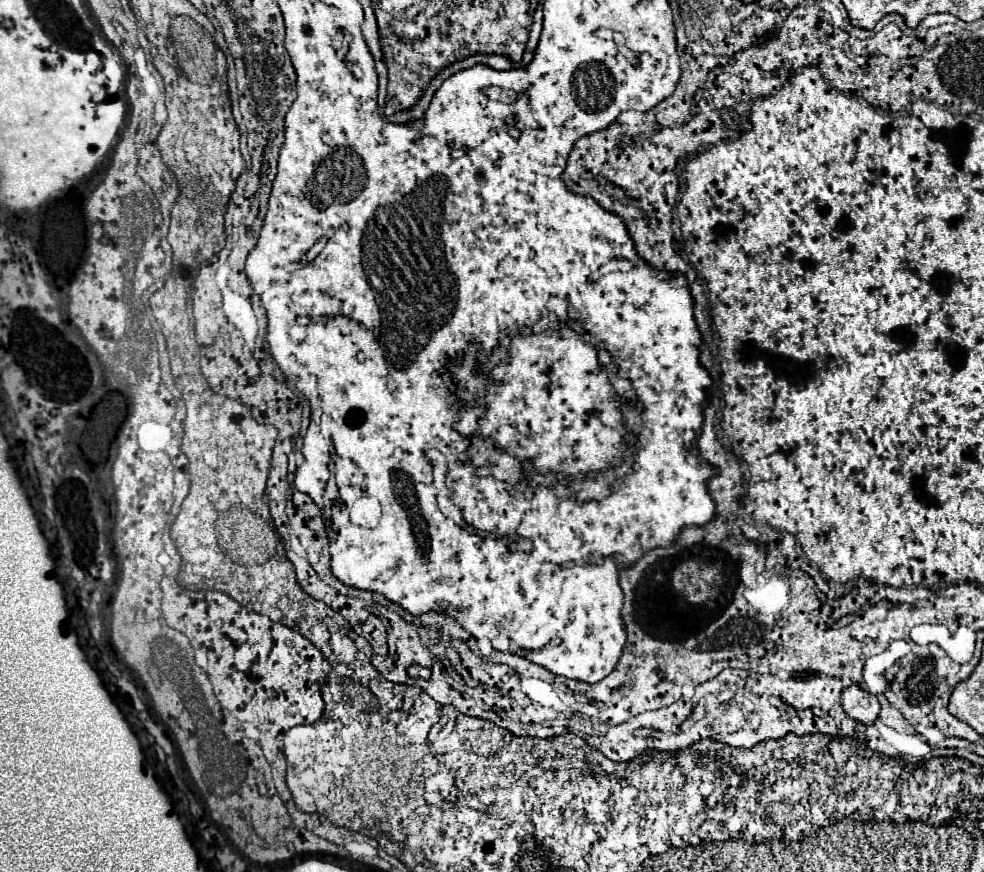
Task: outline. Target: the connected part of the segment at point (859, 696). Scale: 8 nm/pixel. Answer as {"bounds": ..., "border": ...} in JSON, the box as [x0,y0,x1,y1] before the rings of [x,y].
{"bounds":[843,684,879,724],"border":[[[853,684],[851,688],[843,690],[843,710],[849,718],[861,724],[873,724],[879,716],[879,700],[875,694]]]}

